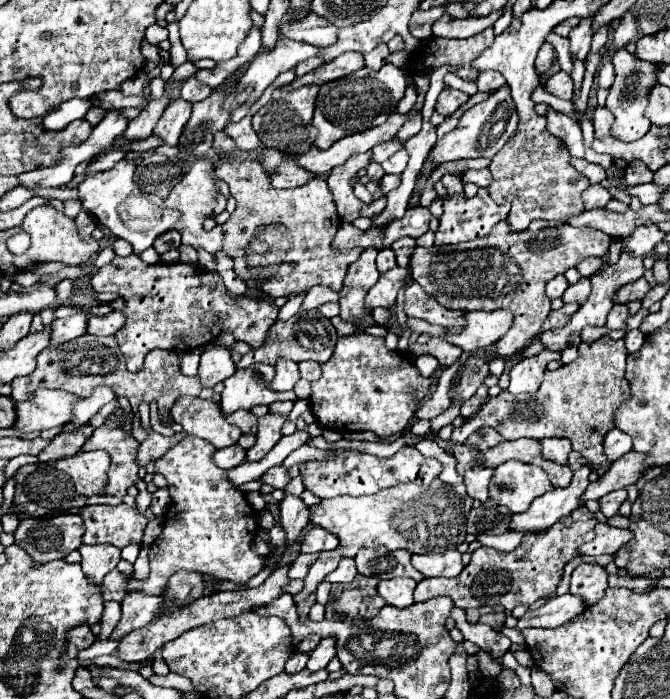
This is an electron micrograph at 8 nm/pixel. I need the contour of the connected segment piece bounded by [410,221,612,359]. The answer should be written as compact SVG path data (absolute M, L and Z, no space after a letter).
M500 221L486 237L478 239L478 243L458 243L444 249L416 247L410 257L410 271L412 279L420 283L428 295L436 297L436 301L448 309L512 311L512 327L492 345L496 357L506 359L524 351L540 333L550 313L550 299L544 293L546 283L592 253L594 257L604 257L610 241L612 239L598 229L572 227L568 223L534 221L530 229L510 233L508 225Z

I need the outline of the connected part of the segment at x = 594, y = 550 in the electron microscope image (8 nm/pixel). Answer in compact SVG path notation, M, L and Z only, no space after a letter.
M596 523L596 537L590 543L580 545L582 555L604 555L604 553L616 553L624 543L632 539L632 531L612 527L608 523Z

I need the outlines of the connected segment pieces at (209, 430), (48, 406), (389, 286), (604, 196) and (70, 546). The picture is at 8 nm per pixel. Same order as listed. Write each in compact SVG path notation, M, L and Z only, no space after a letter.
M180 397L174 403L170 415L176 423L182 425L188 435L202 437L216 449L234 445L242 435L236 425L230 425L226 421L218 403L212 399L204 401L200 397Z
M38 389L30 399L16 403L18 419L14 427L24 433L62 427L74 417L76 401L80 399L74 393Z
M394 267L388 273L380 275L376 285L368 291L365 297L366 307L370 310L376 307L392 309L396 305L398 291L406 285L406 277L408 277L408 269L402 269L402 267Z
M590 185L584 193L582 193L584 205L586 209L596 209L596 207L606 207L606 203L612 199L610 191L604 189L602 185Z
M74 513L54 517L24 517L14 533L16 545L22 547L36 563L64 559L82 543L84 525Z

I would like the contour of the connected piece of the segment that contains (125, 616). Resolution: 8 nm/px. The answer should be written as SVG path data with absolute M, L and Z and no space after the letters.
M128 593L122 599L122 619L112 631L110 639L120 641L128 633L148 625L158 615L160 603L162 603L162 597L152 597L148 593Z

